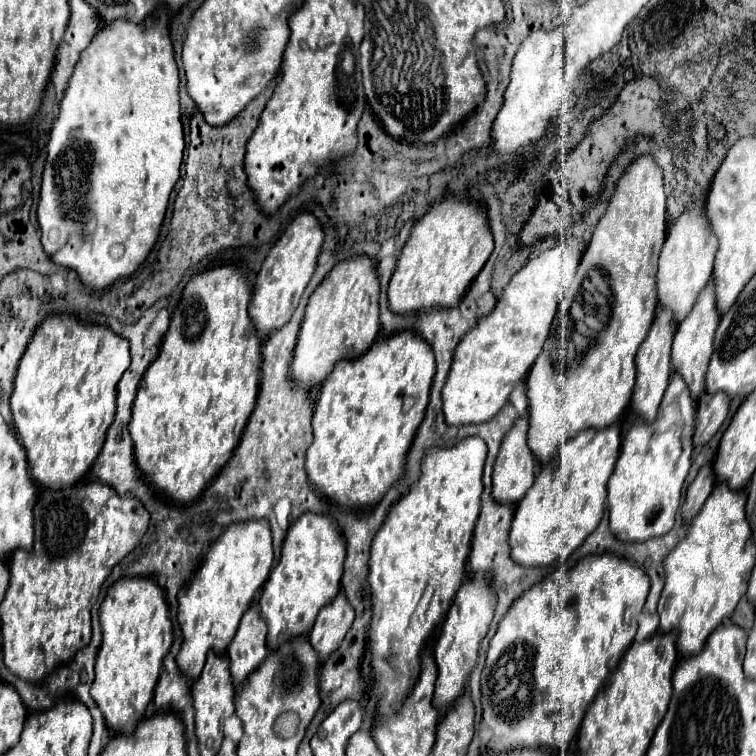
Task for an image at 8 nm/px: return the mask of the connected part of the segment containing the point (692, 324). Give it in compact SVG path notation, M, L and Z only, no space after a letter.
M711 280L699 294L699 300L695 300L695 304L693 304L691 312L685 316L685 320L677 324L677 332L673 338L673 350L671 350L671 366L675 372L679 372L683 376L683 380L687 382L689 392L691 392L691 396L695 396L695 400L705 390L705 372L707 372L707 364L709 364L709 358L713 352L713 338L715 338L719 318L721 316L719 316L717 300L715 300L715 282Z

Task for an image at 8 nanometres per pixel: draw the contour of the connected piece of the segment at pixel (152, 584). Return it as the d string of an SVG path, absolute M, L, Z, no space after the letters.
M119 578L107 590L107 596L99 610L99 622L103 628L103 642L99 646L99 654L95 662L95 680L91 686L91 698L103 712L109 728L129 734L133 732L135 724L143 718L145 708L153 698L155 680L159 678L165 654L171 650L173 644L173 626L167 616L163 588L151 578Z

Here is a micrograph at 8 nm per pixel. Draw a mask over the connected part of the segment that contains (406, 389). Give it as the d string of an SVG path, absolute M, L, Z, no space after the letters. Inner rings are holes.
M401 330L387 336L385 340L375 342L363 356L359 356L353 362L339 360L339 364L335 364L333 372L319 390L313 414L313 444L309 446L305 458L309 482L341 506L375 506L403 474L407 450L425 416L433 376L433 348L413 330ZM407 396L415 398L415 404L409 412L403 412L401 406Z

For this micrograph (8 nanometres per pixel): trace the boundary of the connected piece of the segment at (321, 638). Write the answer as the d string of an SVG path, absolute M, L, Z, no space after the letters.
M339 592L335 596L333 602L325 604L319 610L319 616L315 620L315 626L311 630L311 644L319 654L319 660L323 662L331 652L335 652L341 644L341 640L345 638L347 630L353 624L353 608L347 600L347 596L343 596L343 592Z

